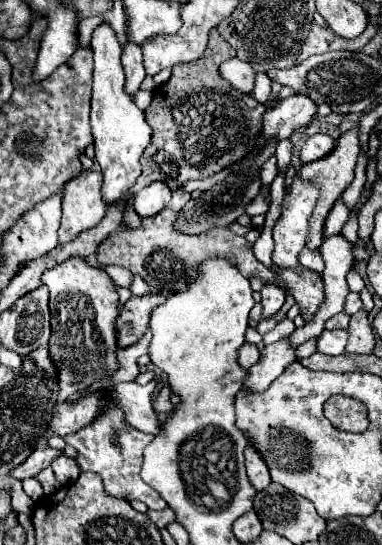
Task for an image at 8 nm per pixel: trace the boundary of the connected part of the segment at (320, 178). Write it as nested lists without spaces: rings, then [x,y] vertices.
[[[359,124],[347,132],[343,132],[337,142],[335,142],[335,148],[333,152],[329,152],[329,156],[323,156],[321,160],[315,160],[313,164],[303,164],[301,166],[301,176],[305,176],[307,180],[311,180],[313,184],[317,184],[321,188],[321,198],[317,202],[317,208],[315,208],[315,214],[313,214],[313,220],[311,220],[311,234],[307,238],[307,246],[309,248],[319,248],[321,246],[321,230],[323,230],[323,222],[331,210],[331,206],[335,204],[335,200],[343,194],[343,190],[353,182],[353,176],[355,176],[355,164],[357,164],[357,158],[361,154],[361,142],[359,142],[359,134],[361,134],[361,128]]]

